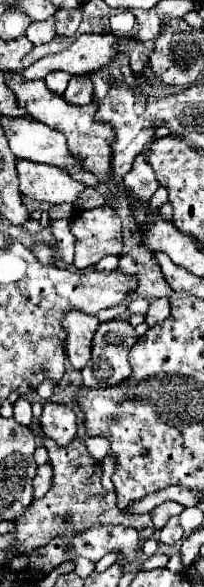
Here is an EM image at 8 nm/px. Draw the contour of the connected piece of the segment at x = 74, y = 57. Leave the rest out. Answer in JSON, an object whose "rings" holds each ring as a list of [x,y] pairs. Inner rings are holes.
{"rings":[[[80,35],[70,47],[56,55],[46,55],[22,71],[26,81],[44,79],[52,71],[86,75],[98,71],[116,55],[116,43],[126,41],[114,35]]]}

